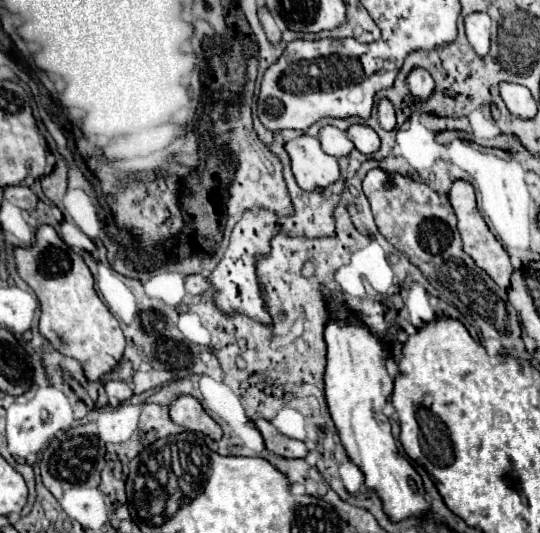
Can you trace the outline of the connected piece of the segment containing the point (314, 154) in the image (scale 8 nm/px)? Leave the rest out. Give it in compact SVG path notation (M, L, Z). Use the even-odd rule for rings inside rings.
M298 136L294 140L290 140L286 144L286 150L290 154L290 160L292 160L292 172L296 176L296 182L302 190L308 190L308 192L320 192L324 190L326 186L334 184L338 178L340 178L340 170L338 170L338 162L334 156L328 156L322 148L320 148L320 142L318 138L312 138L312 136Z

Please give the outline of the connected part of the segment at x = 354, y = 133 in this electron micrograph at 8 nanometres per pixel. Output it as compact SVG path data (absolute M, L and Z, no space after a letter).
M362 124L350 126L348 128L348 138L354 142L356 150L360 150L366 156L380 150L380 138L370 126L362 126Z

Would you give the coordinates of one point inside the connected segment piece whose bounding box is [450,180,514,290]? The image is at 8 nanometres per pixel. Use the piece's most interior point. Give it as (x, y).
(479, 244)

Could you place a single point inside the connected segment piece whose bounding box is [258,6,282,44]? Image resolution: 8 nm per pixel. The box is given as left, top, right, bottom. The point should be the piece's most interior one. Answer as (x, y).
(266, 20)

